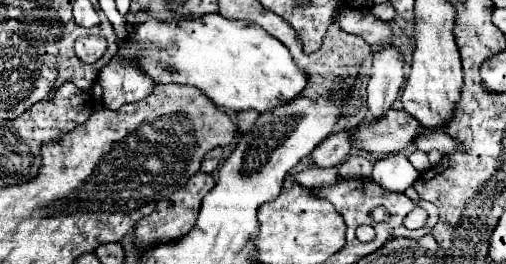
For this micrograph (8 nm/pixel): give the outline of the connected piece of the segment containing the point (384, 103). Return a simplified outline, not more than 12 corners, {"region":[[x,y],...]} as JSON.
{"region":[[393,44],[373,56],[367,108],[381,118],[407,80]]}

